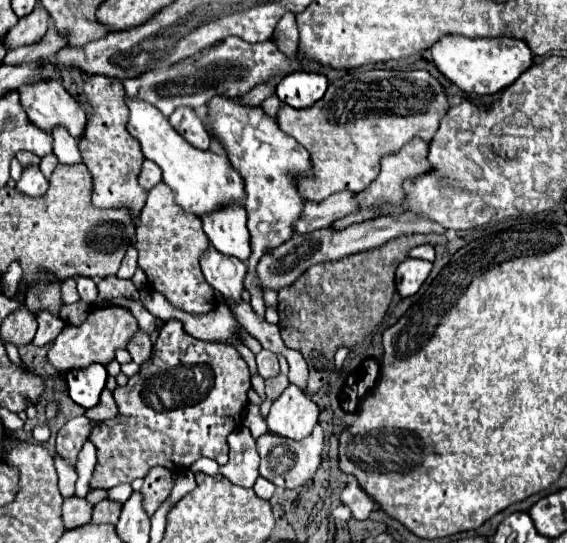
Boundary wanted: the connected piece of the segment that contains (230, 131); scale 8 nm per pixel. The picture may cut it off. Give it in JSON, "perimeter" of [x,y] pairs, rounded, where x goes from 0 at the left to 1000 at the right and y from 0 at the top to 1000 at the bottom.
{"perimeter":[[[381,175],[363,190],[363,238],[384,256],[392,274],[399,278],[409,308],[423,319],[434,337],[434,389],[437,389],[437,425],[444,433],[444,470],[434,484],[437,510],[434,532],[444,551],[441,562],[459,587],[466,587],[469,565],[462,554],[462,540],[448,532],[448,492],[455,477],[466,470],[466,459],[483,459],[501,444],[515,440],[519,411],[526,407],[540,366],[526,352],[526,337],[533,326],[550,326],[550,293],[547,282],[515,252],[508,252],[487,215],[469,212],[462,193],[430,193],[427,182]]]}

